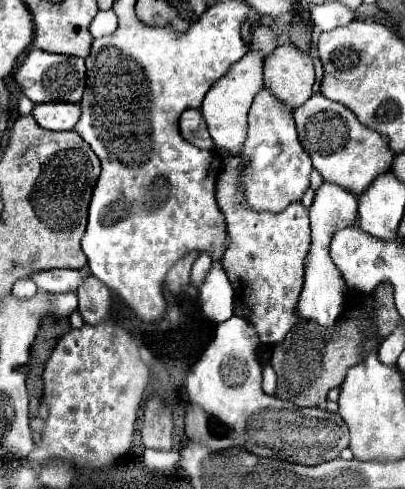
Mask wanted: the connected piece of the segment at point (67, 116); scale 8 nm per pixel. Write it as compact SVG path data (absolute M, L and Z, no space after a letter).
M35 103L33 107L35 121L49 131L67 131L73 129L81 117L79 103Z

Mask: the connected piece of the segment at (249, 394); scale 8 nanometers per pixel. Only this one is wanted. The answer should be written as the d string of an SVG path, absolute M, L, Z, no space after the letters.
M245 345L245 349L241 349L241 353L245 353L245 381L241 381L241 385L213 385L209 377L193 377L193 371L189 371L185 381L189 401L199 405L209 417L225 423L235 445L257 457L273 457L301 465L317 465L337 459L339 453L349 447L349 429L341 415L319 407L295 407L289 401L265 395L261 389L261 365L255 351L257 345Z

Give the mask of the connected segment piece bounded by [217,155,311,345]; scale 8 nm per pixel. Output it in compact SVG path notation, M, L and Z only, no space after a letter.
M235 155L225 163L223 173L217 181L217 205L225 215L227 221L227 235L229 245L223 255L223 269L235 289L237 301L249 311L249 323L255 327L259 339L263 345L277 345L285 339L285 335L291 331L293 325L299 323L299 315L295 313L297 301L303 289L305 279L305 259L311 247L311 229L309 229L309 211L301 203L289 205L281 213L257 213L245 205L245 193L243 193L243 181L241 181L241 169L243 163Z

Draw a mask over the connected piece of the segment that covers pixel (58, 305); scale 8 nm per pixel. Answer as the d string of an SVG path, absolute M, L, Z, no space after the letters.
M75 293L53 295L53 303L55 303L55 315L57 317L69 317L77 309L77 295Z

